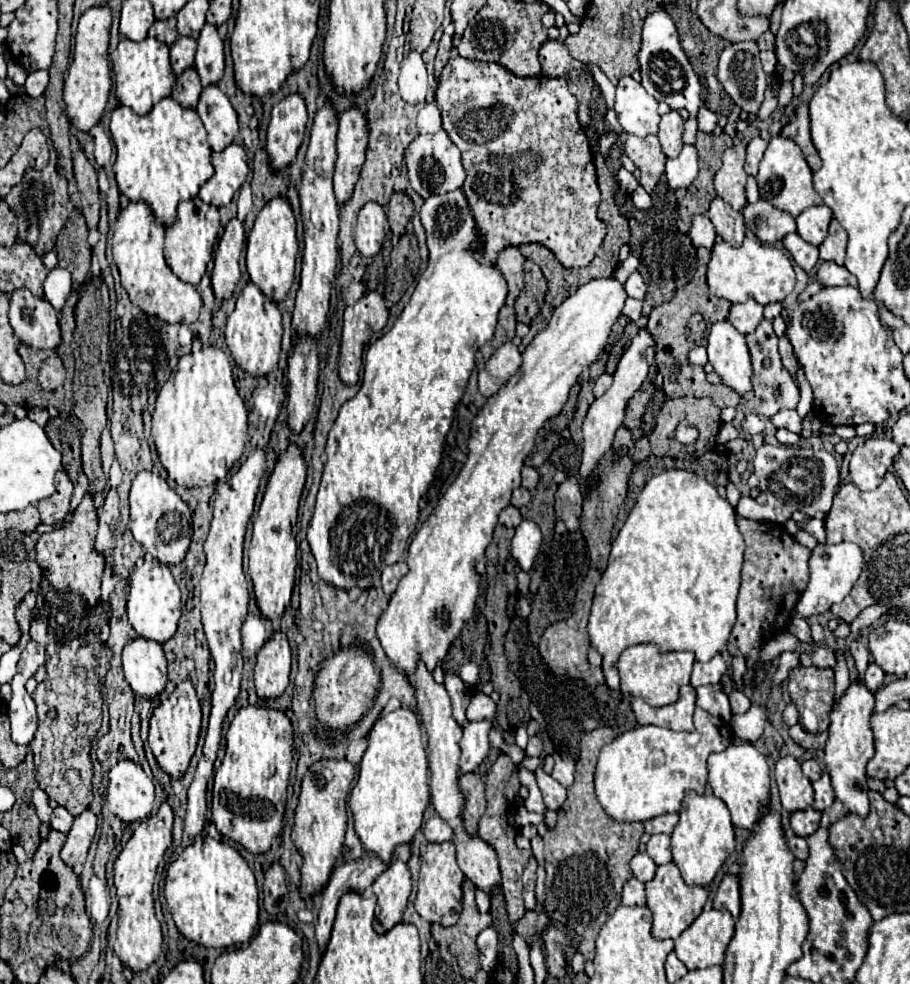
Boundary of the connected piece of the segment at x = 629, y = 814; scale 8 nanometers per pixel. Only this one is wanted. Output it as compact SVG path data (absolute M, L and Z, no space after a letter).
M695 707L695 731L671 731L657 725L635 727L607 743L595 771L595 793L605 813L615 821L647 821L663 813L677 813L687 789L703 793L707 783L707 757L723 751L731 733L719 717Z

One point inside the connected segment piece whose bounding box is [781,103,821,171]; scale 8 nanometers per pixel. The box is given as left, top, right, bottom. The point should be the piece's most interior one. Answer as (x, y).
(798, 128)

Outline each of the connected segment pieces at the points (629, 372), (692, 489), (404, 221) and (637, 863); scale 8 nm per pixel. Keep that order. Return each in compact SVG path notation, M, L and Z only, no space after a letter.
M639 329L639 333L633 337L629 349L623 353L623 357L621 357L621 361L617 365L617 371L613 375L613 385L607 389L607 393L603 397L593 401L593 405L589 407L589 413L587 413L585 421L583 421L585 447L583 447L583 459L581 459L581 489L583 489L583 483L591 483L595 463L611 447L615 431L623 425L623 415L625 415L627 401L633 397L635 391L641 389L643 381L647 379L649 367L653 363L655 363L655 339L647 329Z
M667 469L653 475L641 489L623 529L613 541L609 565L597 583L589 615L591 645L603 655L607 685L619 691L617 659L623 649L637 643L657 643L661 651L693 651L697 661L709 661L727 647L735 623L735 601L739 593L745 543L737 527L737 513L731 503L687 469Z
M393 193L391 201L389 201L389 211L387 211L391 233L395 237L405 235L411 217L413 217L413 203L411 203L411 199L405 193Z
M637 853L637 855L631 859L631 869L633 869L633 875L635 875L639 881L647 883L647 881L653 879L657 865L653 863L653 859L651 859L647 853Z

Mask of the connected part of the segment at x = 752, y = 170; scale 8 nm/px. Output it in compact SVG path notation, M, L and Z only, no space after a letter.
M755 137L749 145L747 145L747 161L745 161L745 173L755 177L759 163L763 159L763 153L767 149L767 141L763 141L761 137Z

